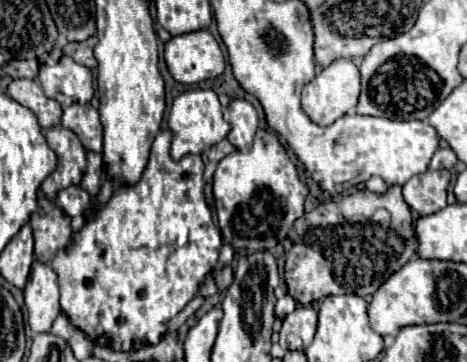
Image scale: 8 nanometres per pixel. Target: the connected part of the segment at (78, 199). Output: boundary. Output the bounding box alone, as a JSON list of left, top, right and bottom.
[55,185,91,217]

